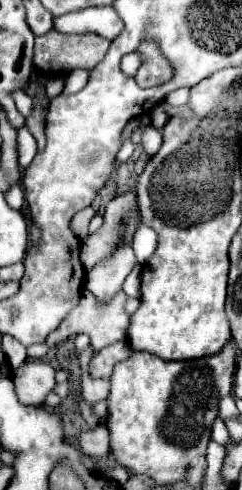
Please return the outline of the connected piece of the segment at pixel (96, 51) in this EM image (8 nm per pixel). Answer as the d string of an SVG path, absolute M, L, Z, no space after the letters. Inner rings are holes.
M51 29L49 33L35 37L35 69L43 75L93 69L107 55L109 45L109 39L95 33L69 35Z

